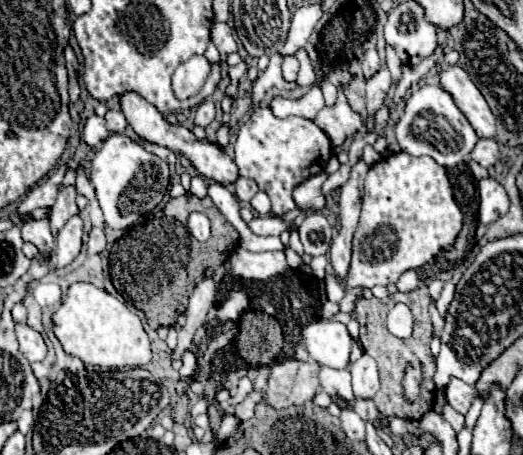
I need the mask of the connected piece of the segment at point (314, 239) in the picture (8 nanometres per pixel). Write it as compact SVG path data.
M310 214L304 218L304 222L298 226L300 242L304 244L304 252L310 256L320 256L330 250L332 240L332 226L322 214Z

